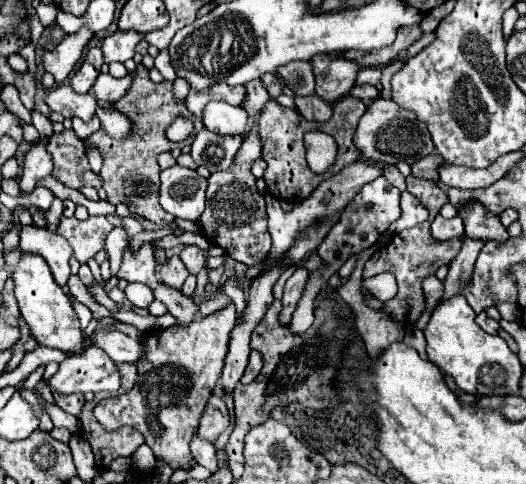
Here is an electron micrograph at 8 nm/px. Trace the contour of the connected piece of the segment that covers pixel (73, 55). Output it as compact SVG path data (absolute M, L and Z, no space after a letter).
M82 28L76 34L68 34L54 50L46 50L42 58L42 68L54 76L56 84L64 82L68 74L74 70L90 38L92 38L92 32Z

